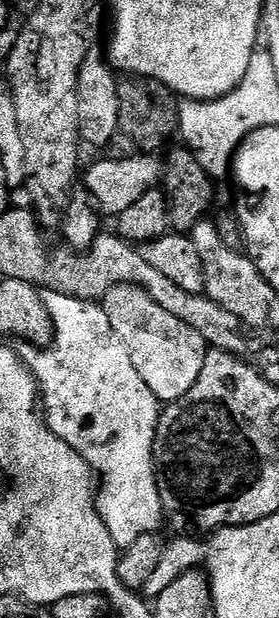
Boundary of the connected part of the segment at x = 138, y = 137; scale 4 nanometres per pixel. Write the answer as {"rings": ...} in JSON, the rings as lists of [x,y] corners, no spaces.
{"rings":[[[135,75],[125,76],[118,84],[118,99],[118,131],[110,146],[111,152],[116,152],[113,154],[120,157],[152,155],[160,151],[156,149],[163,150],[172,136],[177,136],[181,102],[177,94],[167,89],[161,81]]]}

